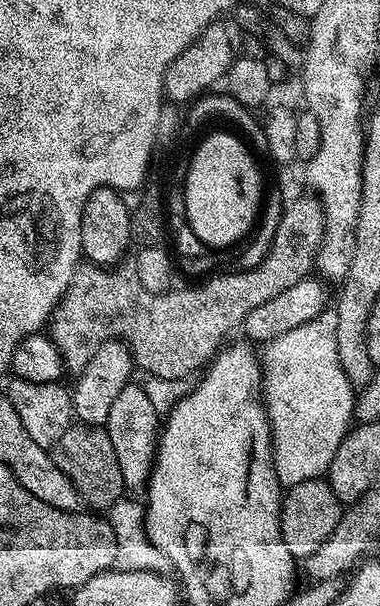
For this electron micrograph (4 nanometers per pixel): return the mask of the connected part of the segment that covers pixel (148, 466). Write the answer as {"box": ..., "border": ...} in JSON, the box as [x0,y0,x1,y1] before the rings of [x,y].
{"box":[104,384,160,490],"border":[[[128,384],[124,391],[120,391],[120,395],[116,395],[116,403],[112,403],[112,411],[108,411],[104,428],[112,439],[116,463],[120,463],[123,486],[127,490],[141,490],[149,481],[150,473],[154,469],[154,454],[158,452],[157,440],[160,436],[160,414],[156,407],[152,407],[141,384]]]}

